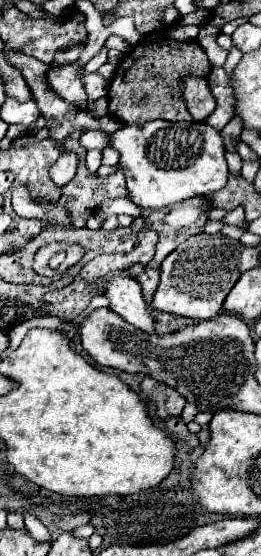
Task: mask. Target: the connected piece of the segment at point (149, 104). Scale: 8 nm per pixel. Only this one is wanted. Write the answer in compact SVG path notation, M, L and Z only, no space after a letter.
M164 38L150 44L138 44L124 56L124 60L118 64L118 72L110 80L108 114L122 124L144 124L156 118L192 122L192 114L188 114L186 104L180 96L180 78L186 74L208 76L208 72L208 56L196 40L178 42Z

